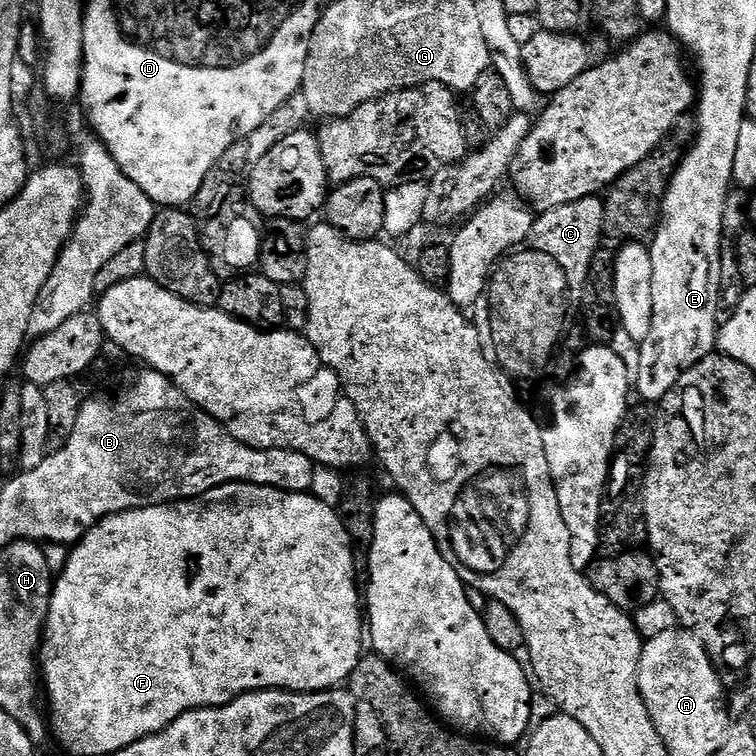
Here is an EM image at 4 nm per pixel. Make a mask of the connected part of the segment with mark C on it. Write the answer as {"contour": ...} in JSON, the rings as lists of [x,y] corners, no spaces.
{"contour":[[[599,195],[587,196],[573,204],[561,208],[550,208],[544,216],[533,225],[530,243],[527,245],[530,254],[550,254],[552,258],[560,258],[566,270],[572,274],[574,284],[582,280],[590,280],[592,259],[600,246],[600,238],[604,230],[604,201]]]}

